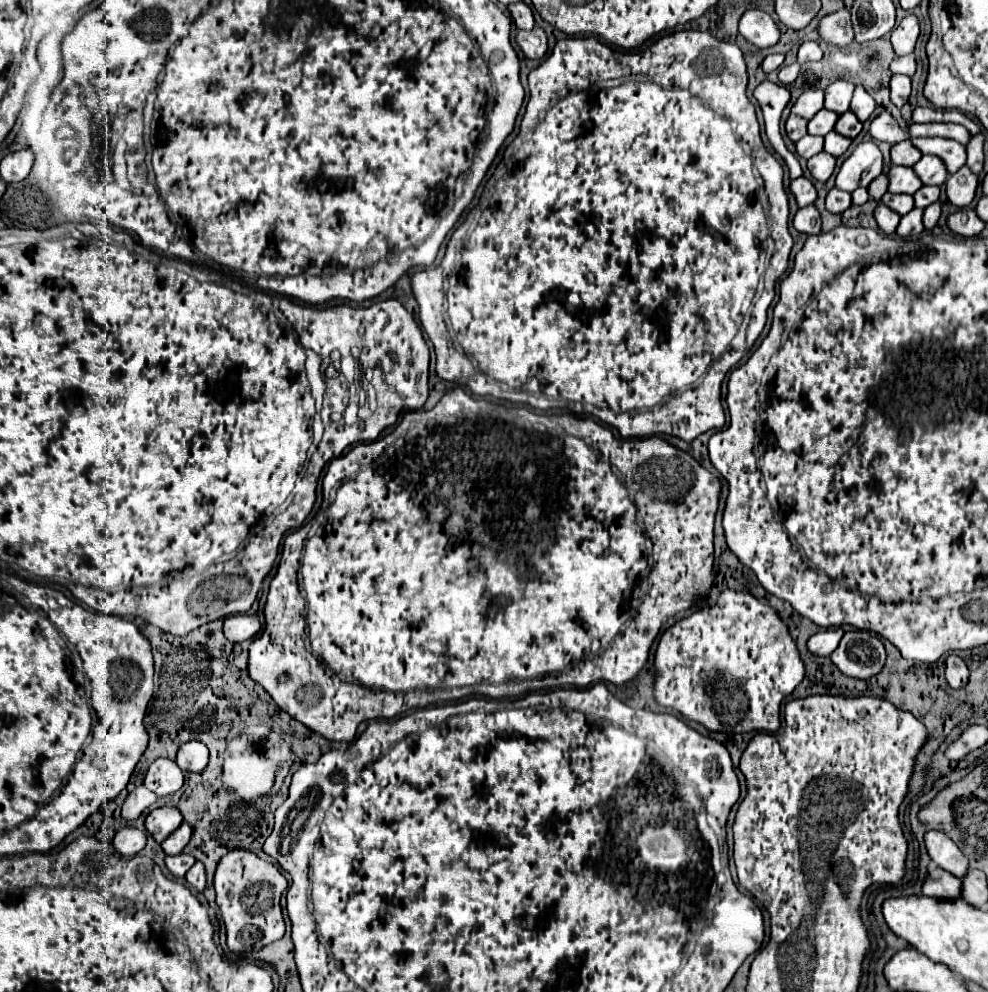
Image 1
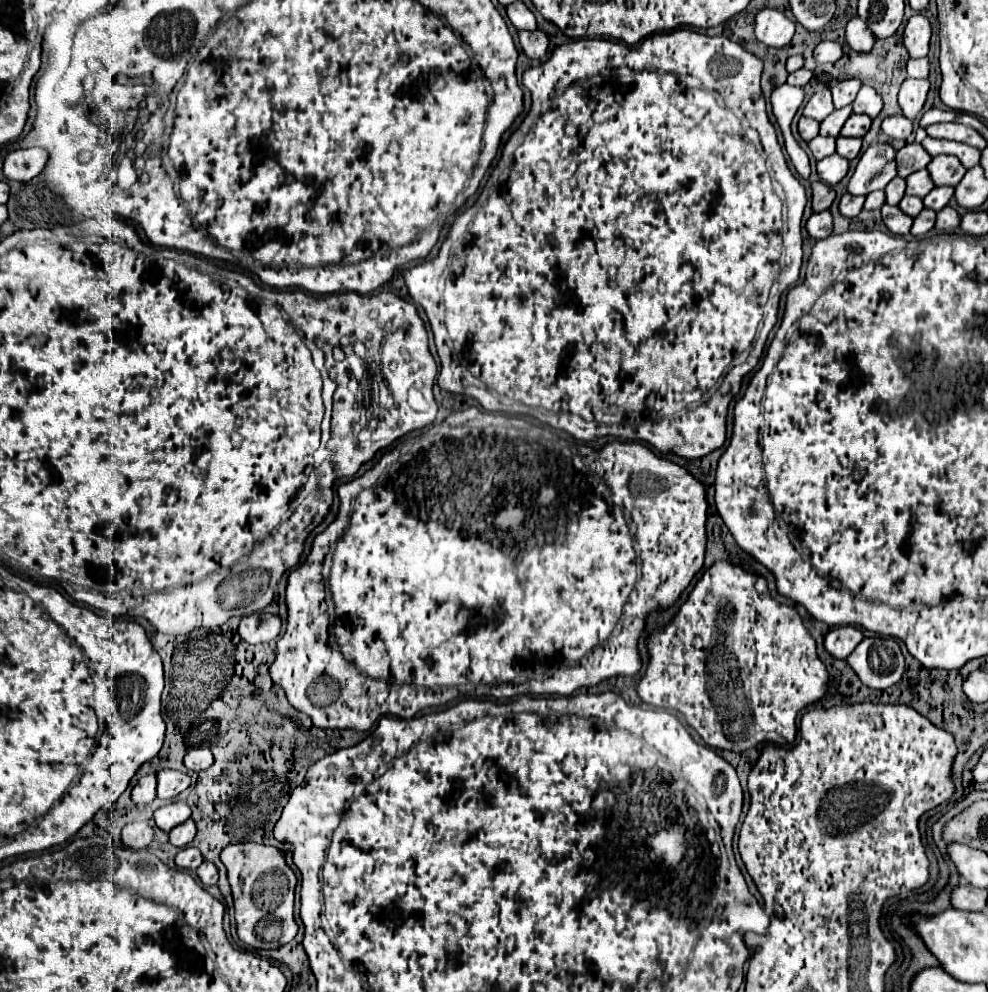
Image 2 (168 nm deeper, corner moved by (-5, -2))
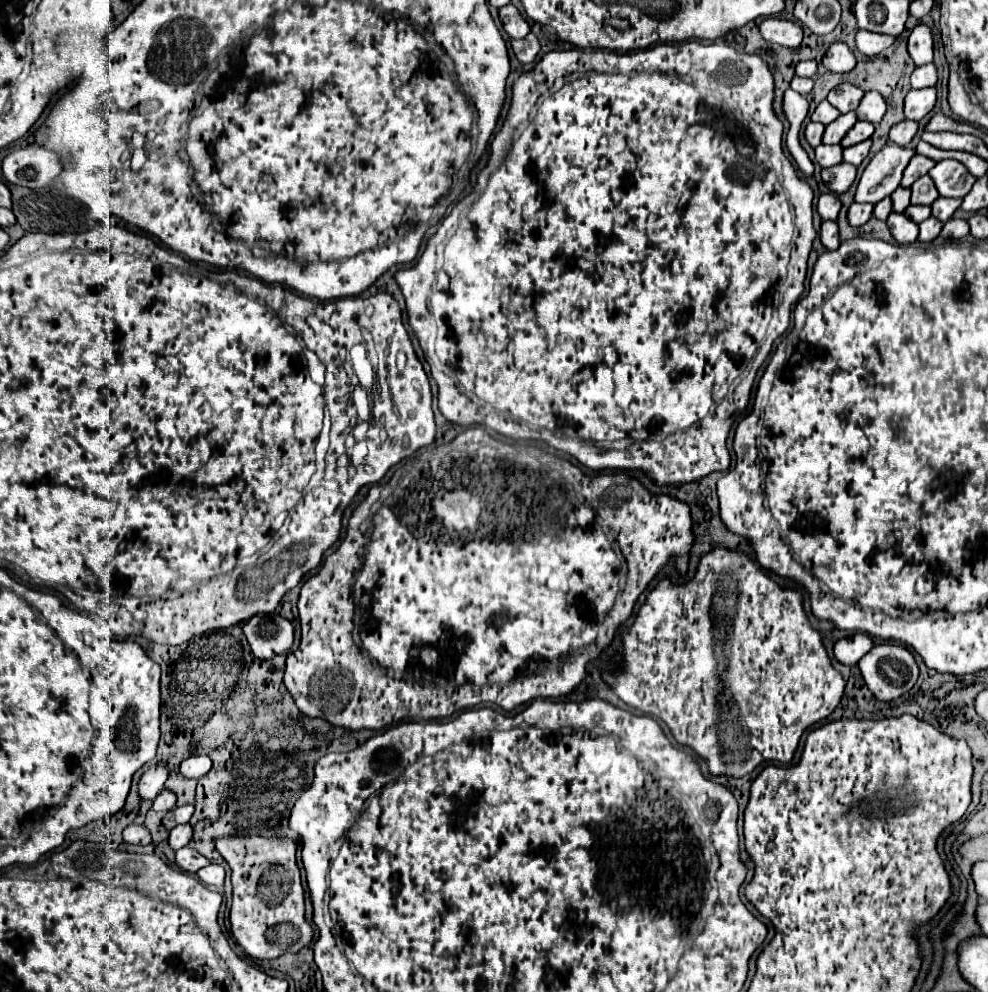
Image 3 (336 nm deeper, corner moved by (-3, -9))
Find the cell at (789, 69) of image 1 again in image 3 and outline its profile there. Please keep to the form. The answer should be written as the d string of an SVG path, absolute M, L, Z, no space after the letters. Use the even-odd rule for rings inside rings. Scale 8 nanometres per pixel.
M795 76L795 78L791 80L791 88L793 88L795 92L807 96L807 94L811 92L811 88L813 88L813 78L797 78L797 76Z

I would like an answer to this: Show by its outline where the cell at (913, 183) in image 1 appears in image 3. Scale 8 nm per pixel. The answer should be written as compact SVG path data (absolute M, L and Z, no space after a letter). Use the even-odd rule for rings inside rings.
M921 176L917 182L913 182L911 192L913 192L911 204L931 204L939 196L939 192L929 176Z

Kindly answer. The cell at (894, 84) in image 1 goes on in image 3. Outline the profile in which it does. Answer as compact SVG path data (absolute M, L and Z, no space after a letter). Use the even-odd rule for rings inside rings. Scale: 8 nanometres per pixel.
M935 88L909 90L905 96L905 118L919 122L925 114L929 114L933 110L935 100L937 100Z

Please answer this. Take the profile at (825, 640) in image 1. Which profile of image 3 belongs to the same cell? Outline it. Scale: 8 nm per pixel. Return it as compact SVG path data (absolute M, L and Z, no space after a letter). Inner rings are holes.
M855 632L847 638L841 638L835 642L833 646L833 654L841 664L857 664L869 650L873 648L873 640L871 636L863 634L863 632Z

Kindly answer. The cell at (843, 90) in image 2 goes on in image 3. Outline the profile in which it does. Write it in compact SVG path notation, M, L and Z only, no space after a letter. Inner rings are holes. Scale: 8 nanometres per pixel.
M843 82L843 84L835 86L835 88L829 92L827 100L829 100L841 114L845 114L845 112L855 110L855 108L859 106L863 94L865 94L865 92L863 92L861 88L853 86L853 84L849 84L849 82Z

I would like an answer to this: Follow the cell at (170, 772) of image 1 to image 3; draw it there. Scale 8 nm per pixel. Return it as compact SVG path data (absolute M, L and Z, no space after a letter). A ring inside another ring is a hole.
M163 788L161 790L161 794L153 800L153 810L161 810L161 812L167 812L167 810L173 810L175 808L175 802L177 802L177 796L175 796L175 792L171 792L171 790L167 790L167 788Z

